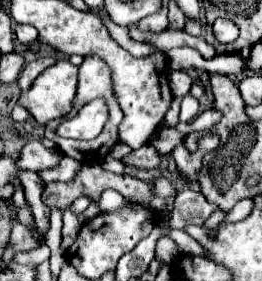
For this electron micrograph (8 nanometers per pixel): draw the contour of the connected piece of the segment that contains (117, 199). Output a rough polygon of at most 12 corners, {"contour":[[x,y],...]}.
{"contour":[[103,190],[101,212],[113,212],[123,206],[123,196],[115,190]]}

